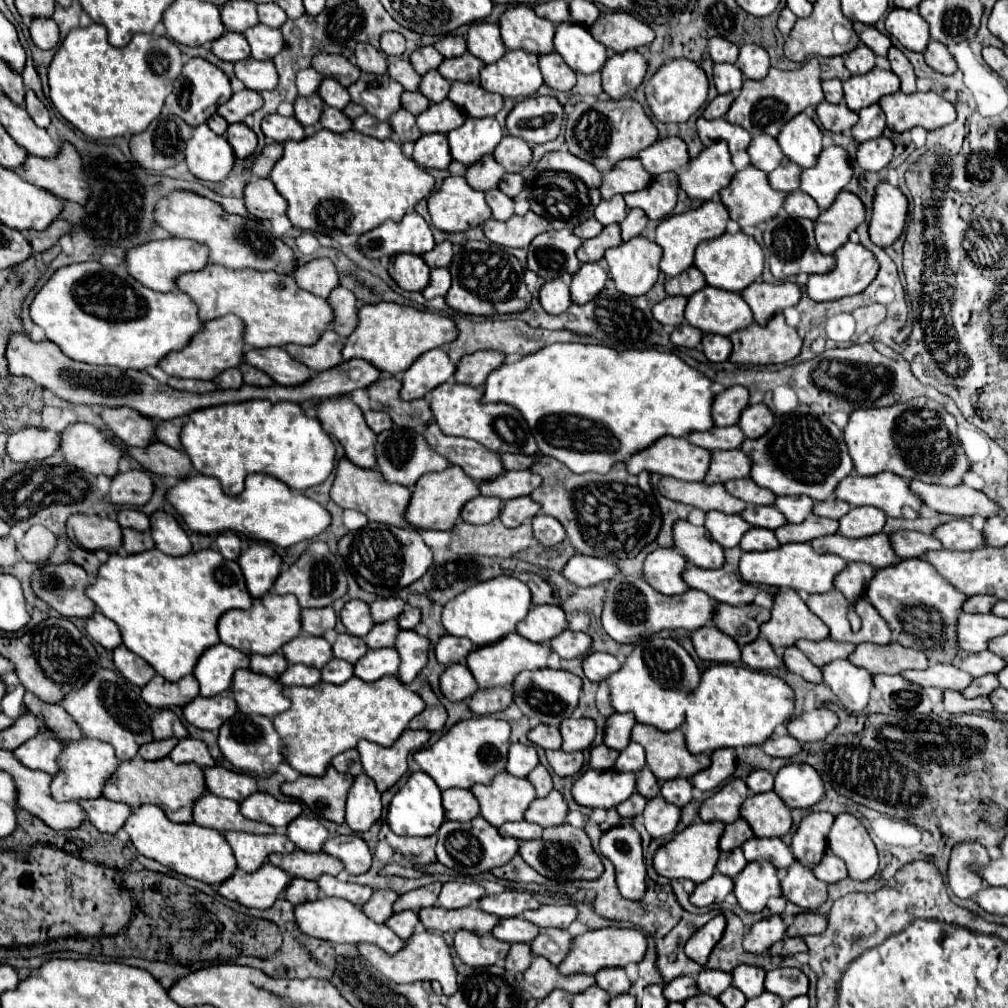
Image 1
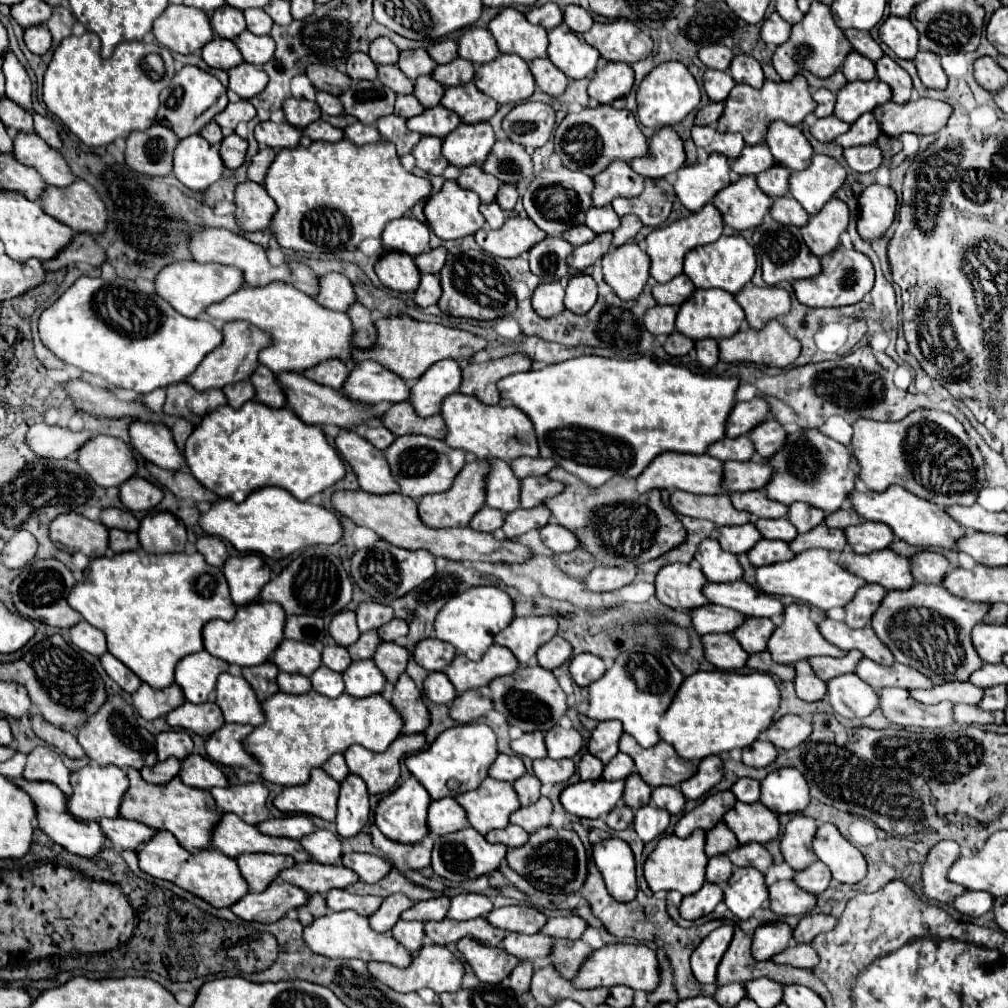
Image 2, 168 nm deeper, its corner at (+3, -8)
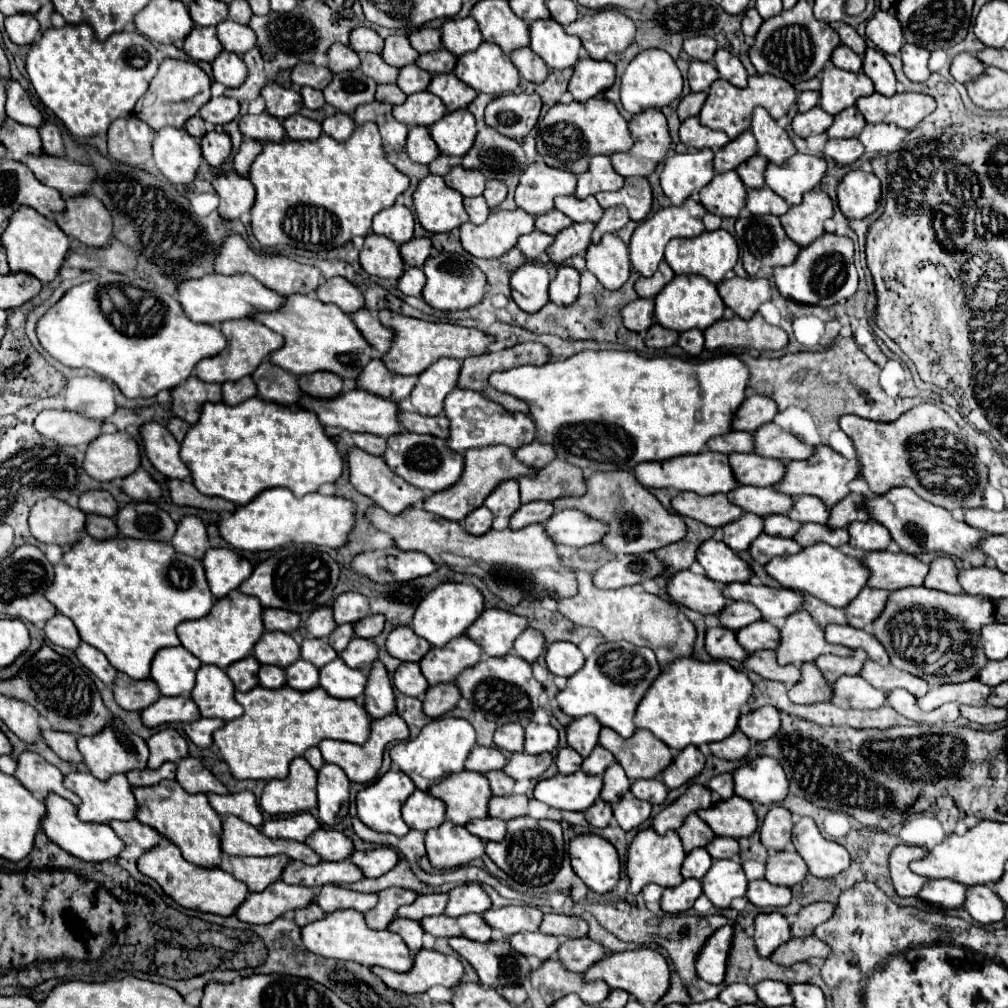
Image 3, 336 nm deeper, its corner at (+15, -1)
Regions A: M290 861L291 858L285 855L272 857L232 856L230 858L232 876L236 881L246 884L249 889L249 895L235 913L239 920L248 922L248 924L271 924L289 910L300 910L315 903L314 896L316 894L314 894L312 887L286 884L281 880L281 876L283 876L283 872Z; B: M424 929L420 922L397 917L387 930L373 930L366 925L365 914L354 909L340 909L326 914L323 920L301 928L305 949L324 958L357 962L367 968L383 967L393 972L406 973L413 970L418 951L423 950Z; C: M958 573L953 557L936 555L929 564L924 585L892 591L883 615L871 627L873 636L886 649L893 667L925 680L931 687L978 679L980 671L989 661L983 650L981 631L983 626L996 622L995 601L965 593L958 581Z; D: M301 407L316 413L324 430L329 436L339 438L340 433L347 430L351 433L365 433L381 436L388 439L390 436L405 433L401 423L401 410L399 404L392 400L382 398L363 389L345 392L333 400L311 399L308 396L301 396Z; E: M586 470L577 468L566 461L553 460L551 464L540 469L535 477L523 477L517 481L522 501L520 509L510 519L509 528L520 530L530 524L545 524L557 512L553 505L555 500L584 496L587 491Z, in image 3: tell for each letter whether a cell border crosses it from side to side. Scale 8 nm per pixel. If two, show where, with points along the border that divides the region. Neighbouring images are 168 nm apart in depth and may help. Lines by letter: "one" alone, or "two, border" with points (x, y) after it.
A: two, border (280, 879), (261, 891), (251, 891), (249, 893)
B: two, border (387, 929), (396, 933), (414, 955)
C: two, border (923, 586), (952, 594), (964, 593)
D: one
E: two, border (522, 503), (532, 500), (545, 500), (552, 503)

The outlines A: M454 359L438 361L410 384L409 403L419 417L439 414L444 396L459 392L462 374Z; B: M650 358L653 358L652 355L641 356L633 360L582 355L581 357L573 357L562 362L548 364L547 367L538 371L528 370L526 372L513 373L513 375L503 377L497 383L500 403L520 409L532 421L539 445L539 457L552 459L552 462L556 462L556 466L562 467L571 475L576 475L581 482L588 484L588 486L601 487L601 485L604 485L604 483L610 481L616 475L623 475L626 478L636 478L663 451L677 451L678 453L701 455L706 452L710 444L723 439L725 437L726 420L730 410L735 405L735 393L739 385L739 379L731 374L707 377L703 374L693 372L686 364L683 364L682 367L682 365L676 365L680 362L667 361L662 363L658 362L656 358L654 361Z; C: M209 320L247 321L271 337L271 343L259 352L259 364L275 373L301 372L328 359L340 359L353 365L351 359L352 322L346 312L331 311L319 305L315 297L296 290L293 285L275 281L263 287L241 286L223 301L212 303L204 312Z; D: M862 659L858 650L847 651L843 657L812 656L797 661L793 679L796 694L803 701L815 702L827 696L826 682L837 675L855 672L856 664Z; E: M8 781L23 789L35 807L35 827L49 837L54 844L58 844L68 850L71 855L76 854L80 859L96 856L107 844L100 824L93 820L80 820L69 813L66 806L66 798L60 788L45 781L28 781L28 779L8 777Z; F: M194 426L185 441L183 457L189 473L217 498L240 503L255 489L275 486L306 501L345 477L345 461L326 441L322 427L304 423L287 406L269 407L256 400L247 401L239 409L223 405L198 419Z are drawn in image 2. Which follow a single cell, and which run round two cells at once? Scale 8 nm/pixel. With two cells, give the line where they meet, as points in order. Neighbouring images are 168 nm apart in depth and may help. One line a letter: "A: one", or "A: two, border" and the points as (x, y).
A: one
B: one
C: one
D: two, border (807, 660), (813, 671), (825, 682)
E: one
F: one

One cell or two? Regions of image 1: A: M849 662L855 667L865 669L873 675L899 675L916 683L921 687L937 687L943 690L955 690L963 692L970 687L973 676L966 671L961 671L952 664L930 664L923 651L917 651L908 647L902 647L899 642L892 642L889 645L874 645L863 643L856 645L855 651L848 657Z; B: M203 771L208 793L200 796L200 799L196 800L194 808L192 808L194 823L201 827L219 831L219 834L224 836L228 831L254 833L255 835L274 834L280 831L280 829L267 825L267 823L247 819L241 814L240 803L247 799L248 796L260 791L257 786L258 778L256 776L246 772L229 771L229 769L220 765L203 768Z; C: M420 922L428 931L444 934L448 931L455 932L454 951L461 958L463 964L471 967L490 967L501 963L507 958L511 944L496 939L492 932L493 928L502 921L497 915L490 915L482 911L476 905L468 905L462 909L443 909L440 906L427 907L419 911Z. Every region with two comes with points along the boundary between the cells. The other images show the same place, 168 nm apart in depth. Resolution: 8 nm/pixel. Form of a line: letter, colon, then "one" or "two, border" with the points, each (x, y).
A: two, border (929, 663), (926, 668), (907, 669), (899, 673)
B: two, border (208, 792), (230, 798), (239, 803)
C: two, border (455, 932), (459, 929), (465, 929), (476, 934), (491, 934)

